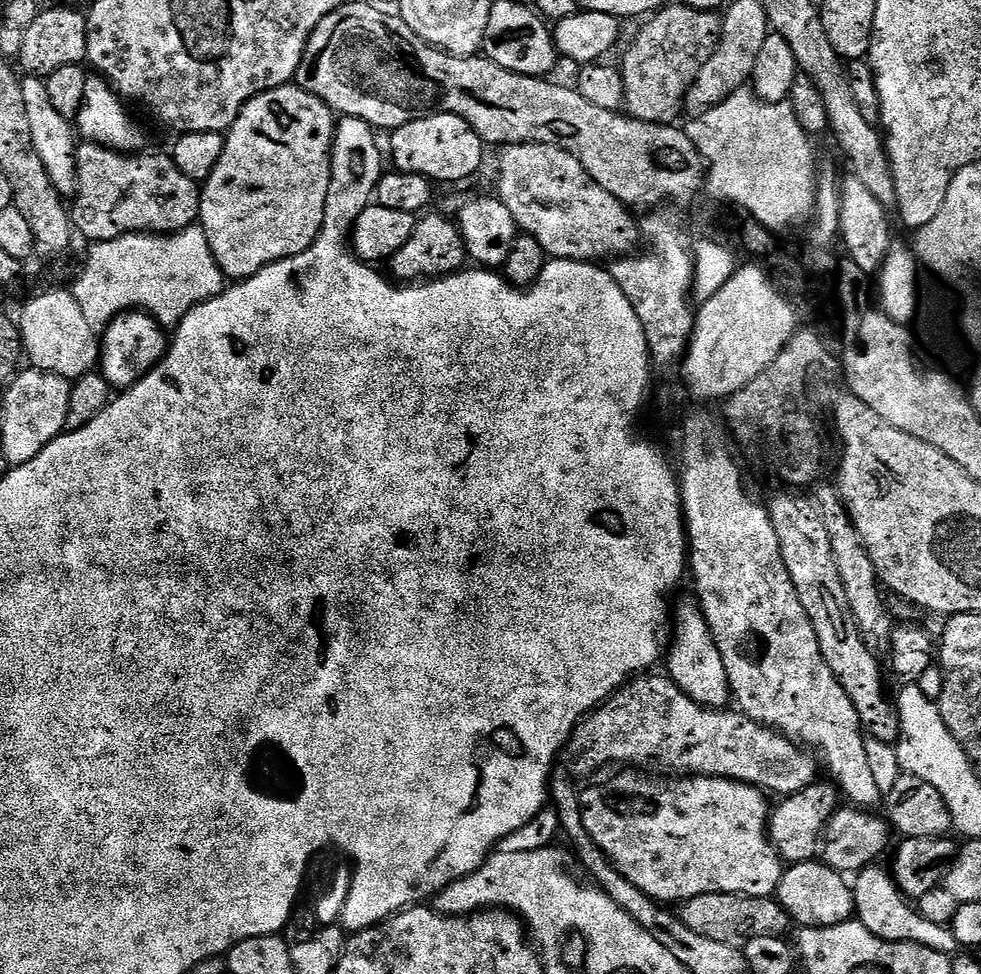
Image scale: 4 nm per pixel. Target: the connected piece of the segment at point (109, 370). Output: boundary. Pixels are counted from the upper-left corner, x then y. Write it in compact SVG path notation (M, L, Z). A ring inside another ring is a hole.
M143 310L123 311L113 318L102 332L98 368L113 389L127 390L151 372L164 357L170 343L165 329Z

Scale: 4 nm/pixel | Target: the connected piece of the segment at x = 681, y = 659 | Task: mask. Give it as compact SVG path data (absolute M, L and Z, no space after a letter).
M699 603L675 605L674 608L674 628L676 624L676 633L672 636L672 649L667 649L666 660L668 656L667 675L678 687L694 702L698 702L701 708L727 709L730 704L730 689L728 687L728 675L726 666L722 666L722 654L718 654L718 646L710 634L710 626L704 617L704 611L701 610Z

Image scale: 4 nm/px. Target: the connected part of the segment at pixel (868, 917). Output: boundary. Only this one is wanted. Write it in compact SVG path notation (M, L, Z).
M869 865L857 873L852 885L857 919L876 937L884 941L924 945L928 949L951 956L959 951L960 947L951 927L922 918L919 911L913 905L912 907L909 905L911 903L885 869L883 871L880 866Z

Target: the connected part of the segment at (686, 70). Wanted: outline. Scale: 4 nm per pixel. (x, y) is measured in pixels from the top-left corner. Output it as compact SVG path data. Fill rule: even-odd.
M682 2L671 4L641 23L645 24L624 56L624 108L633 120L675 125L680 112L685 111L684 97L698 78L702 66L710 62L710 54L714 54L724 32L724 21L719 11L694 10Z

